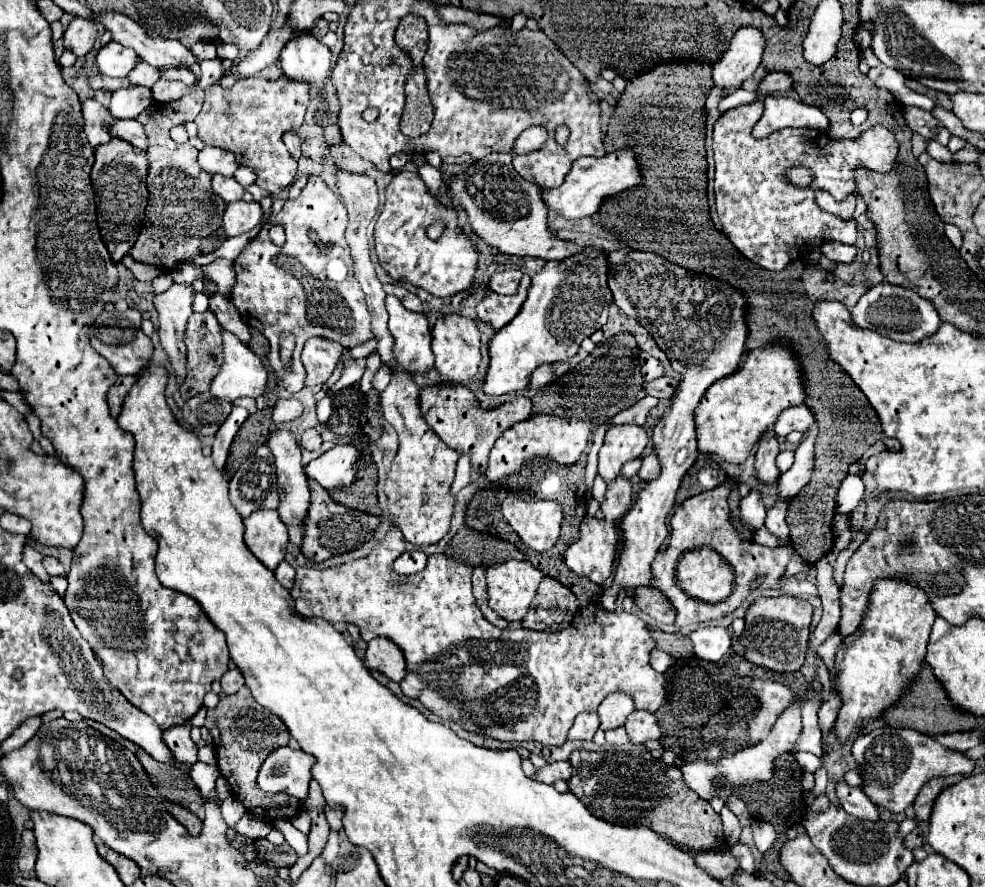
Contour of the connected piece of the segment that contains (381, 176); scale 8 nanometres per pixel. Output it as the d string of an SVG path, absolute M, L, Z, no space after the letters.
M370 166L368 170L364 170L362 174L366 174L366 176L370 176L370 178L374 178L376 180L376 184L378 184L378 188L380 188L380 194L384 194L384 188L390 184L390 180L392 180L392 176L390 174L384 174L384 172L380 172L380 170L376 170L374 166Z

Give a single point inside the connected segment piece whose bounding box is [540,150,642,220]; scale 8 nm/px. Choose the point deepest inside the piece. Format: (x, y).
(591, 180)

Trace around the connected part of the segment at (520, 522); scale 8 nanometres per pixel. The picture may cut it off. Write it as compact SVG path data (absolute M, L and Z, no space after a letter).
M508 490L506 500L502 502L500 508L508 524L532 550L546 552L558 540L562 520L562 508L558 502L550 500L528 502L522 500L518 492Z

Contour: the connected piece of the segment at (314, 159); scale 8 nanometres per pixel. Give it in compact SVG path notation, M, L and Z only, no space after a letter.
M312 88L312 104L306 112L306 120L298 130L298 136L302 138L302 158L300 158L300 174L322 174L324 164L338 164L346 170L352 170L352 152L346 144L338 148L330 148L324 142L324 134L320 124L314 120L314 108L316 108L316 98L318 92Z

